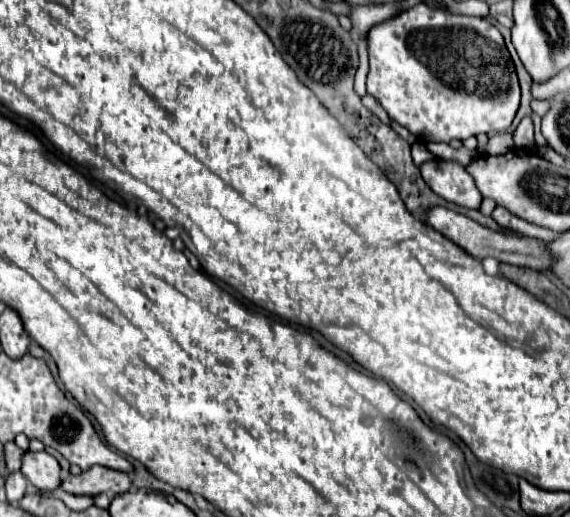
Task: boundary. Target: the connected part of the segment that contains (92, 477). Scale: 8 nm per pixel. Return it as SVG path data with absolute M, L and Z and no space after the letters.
M93 465L87 471L81 471L79 475L69 473L61 481L61 489L73 495L93 495L93 497L99 493L121 495L131 489L131 479L127 473Z

